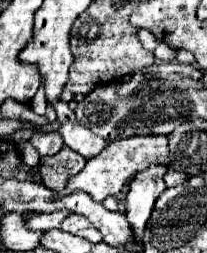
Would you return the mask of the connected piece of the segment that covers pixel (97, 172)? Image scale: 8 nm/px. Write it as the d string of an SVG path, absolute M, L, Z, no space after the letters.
M137 135L137 137L127 137L127 139L117 139L113 143L109 143L107 151L103 151L101 155L89 159L85 163L85 167L69 179L67 187L59 193L71 193L71 191L85 191L89 193L95 201L103 201L109 195L119 195L123 189L123 183L127 183L137 171L147 169L149 165L169 165L171 163L171 153L169 153L169 137L165 135Z

